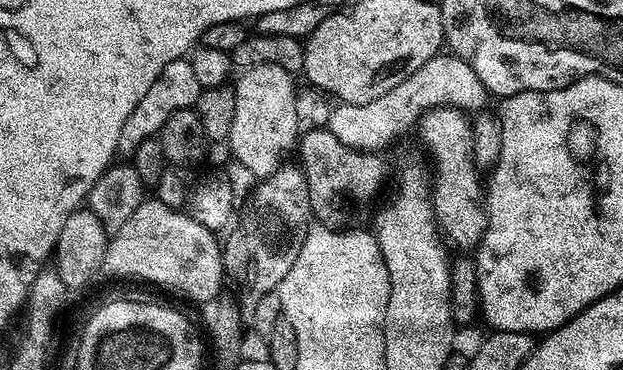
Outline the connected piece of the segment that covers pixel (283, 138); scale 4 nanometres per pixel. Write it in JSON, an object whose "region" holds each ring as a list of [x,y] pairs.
{"region":[[[277,64],[249,66],[240,74],[243,75],[240,78],[238,75],[233,82],[235,111],[229,147],[235,153],[232,155],[237,156],[237,160],[245,164],[245,168],[263,172],[280,161],[279,154],[287,154],[290,150],[292,153],[296,149],[297,139],[301,134],[295,103],[296,79],[285,72],[285,68],[277,68]]]}

